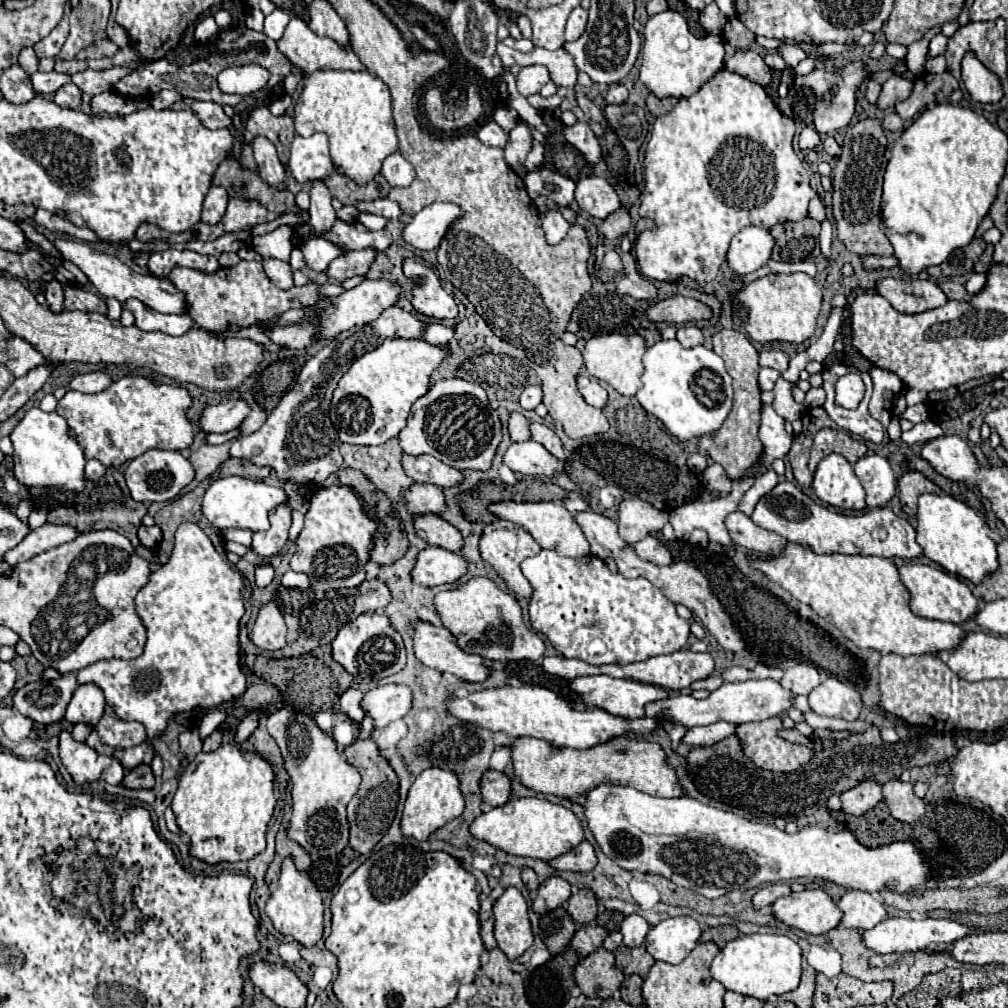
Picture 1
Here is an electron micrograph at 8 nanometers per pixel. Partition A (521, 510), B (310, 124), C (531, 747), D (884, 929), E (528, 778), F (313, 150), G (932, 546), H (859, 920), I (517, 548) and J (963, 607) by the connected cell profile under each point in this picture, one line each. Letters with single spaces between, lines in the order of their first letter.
A
B
C E
D
F
G
H
I
J

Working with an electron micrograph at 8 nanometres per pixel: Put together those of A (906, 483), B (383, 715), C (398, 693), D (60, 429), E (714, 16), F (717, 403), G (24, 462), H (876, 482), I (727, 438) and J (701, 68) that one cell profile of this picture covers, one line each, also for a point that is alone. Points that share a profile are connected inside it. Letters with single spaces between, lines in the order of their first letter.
A
B C
D G
E
F
H
I
J

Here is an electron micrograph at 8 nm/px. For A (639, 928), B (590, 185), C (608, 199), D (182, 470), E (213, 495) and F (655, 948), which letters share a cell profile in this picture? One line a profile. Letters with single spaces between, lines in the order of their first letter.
A
B C
D
E
F

